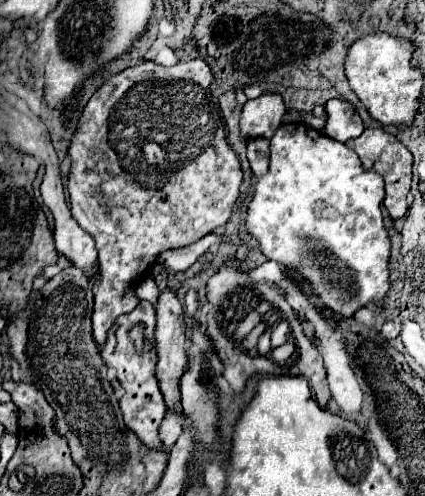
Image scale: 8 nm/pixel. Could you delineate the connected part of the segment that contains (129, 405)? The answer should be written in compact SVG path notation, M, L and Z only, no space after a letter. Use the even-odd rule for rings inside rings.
M140 302L136 306L136 310L132 310L128 314L122 314L116 320L116 324L112 326L112 330L108 334L108 344L102 348L100 356L102 356L102 360L104 360L104 364L108 368L114 368L118 372L118 382L126 390L124 398L120 400L120 410L122 410L126 426L136 436L140 436L140 442L144 446L148 446L152 450L166 450L162 440L160 440L160 432L158 432L160 424L164 420L164 414L166 414L166 402L164 402L164 396L162 396L162 390L158 386L158 378L156 378L158 358L154 358L154 354L156 354L154 332L156 332L156 310L154 310L154 306L150 302ZM136 322L146 324L146 344L148 344L148 348L142 354L138 354L134 344L128 340L128 330Z

